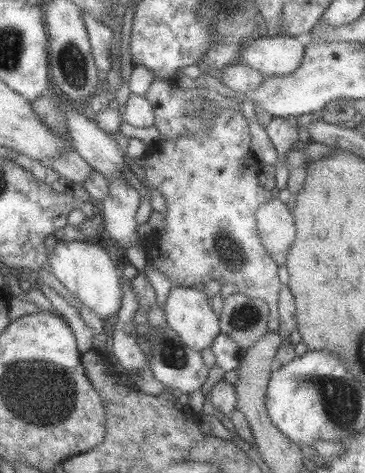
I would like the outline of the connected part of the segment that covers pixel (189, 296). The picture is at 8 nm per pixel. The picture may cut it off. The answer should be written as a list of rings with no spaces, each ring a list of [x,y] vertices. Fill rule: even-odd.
[[[174,286],[164,303],[164,320],[190,349],[201,352],[220,333],[220,315],[212,310],[207,295],[196,288]]]

